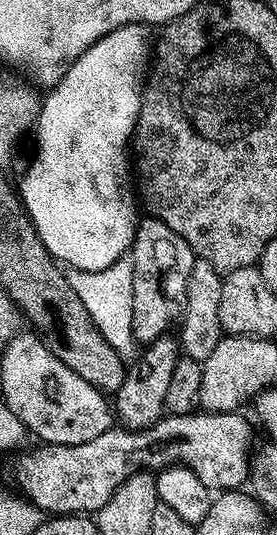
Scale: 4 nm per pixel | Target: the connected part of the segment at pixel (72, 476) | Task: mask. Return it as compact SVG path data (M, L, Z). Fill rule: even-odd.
M198 411L184 416L164 415L148 429L130 430L125 427L111 427L95 439L82 444L41 444L24 454L16 475L22 485L25 498L48 515L84 515L97 513L112 499L112 495L134 473L159 472L174 464L183 464L191 469L210 492L233 492L243 488L250 476L252 460L252 429L242 413L207 413Z

